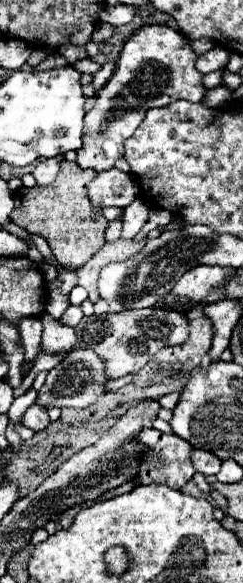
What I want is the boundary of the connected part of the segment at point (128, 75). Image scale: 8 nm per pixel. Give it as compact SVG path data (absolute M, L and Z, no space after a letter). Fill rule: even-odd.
M148 25L136 31L124 45L120 59L116 61L116 71L110 77L110 81L96 93L96 105L86 113L86 137L82 149L78 149L78 159L76 163L82 169L96 169L96 171L106 171L114 167L114 163L124 155L124 139L128 139L134 129L140 125L144 119L146 111L152 107L164 107L170 105L176 99L188 99L188 101L202 101L208 89L204 87L204 75L196 69L196 59L198 55L190 47L190 41L178 33L178 29L172 29L168 25Z

